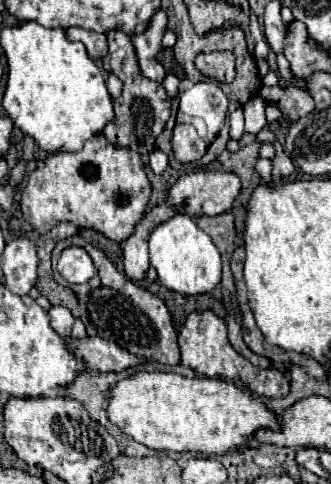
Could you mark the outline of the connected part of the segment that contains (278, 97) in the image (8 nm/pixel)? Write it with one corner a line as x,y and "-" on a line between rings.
291,82
285,86
265,86
259,90
259,98
281,112
281,126
291,126
293,122
315,110
315,102
309,90
305,86
297,86

